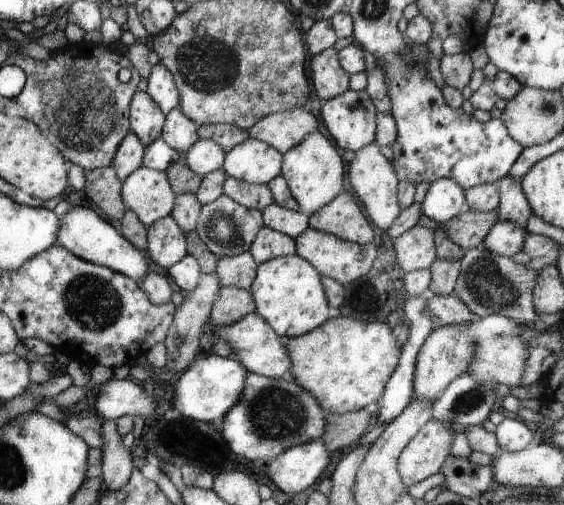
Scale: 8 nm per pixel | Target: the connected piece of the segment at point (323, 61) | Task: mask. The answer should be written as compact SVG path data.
M333 47L312 58L312 81L321 102L332 100L348 90L348 73L339 63L339 52Z

